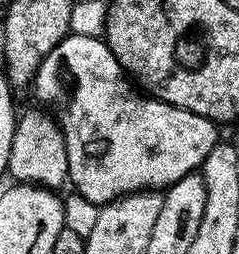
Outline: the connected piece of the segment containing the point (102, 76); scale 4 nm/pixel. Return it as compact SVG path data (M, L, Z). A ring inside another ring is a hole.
M67 33L63 41L56 43L56 47L52 47L52 51L48 51L44 63L38 68L38 73L34 77L32 93L35 93L43 101L41 104L47 110L52 111L58 126L62 129L64 143L68 147L69 184L71 186L74 184L78 188L79 195L84 200L91 201L94 207L101 207L110 201L116 201L119 197L125 197L127 193L165 190L167 187L176 184L180 179L184 179L184 175L199 172L204 163L204 159L208 159L208 151L212 151L212 147L219 144L220 141L220 137L218 137L219 126L215 122L204 119L192 111L184 111L180 107L169 105L163 101L157 101L155 97L143 95L139 92L128 80L128 75L120 67L116 55L112 55L112 51L106 46L106 42L102 37L93 37L92 35L84 35L83 33Z

